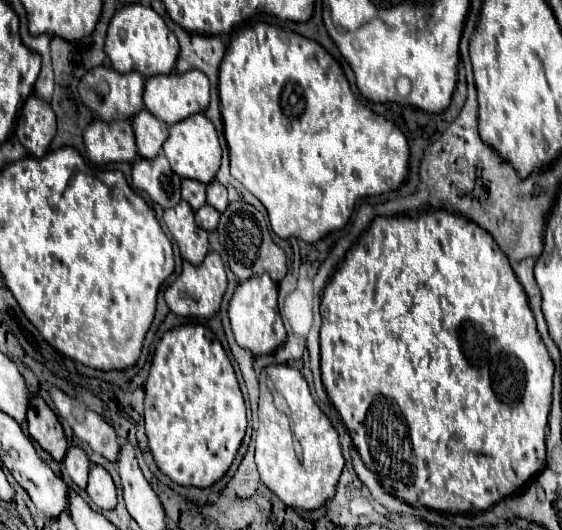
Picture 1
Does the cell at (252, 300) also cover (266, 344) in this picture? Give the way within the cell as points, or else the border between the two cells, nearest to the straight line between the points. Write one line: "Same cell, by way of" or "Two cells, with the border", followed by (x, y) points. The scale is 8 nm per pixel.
Same cell, by way of (266, 338)

